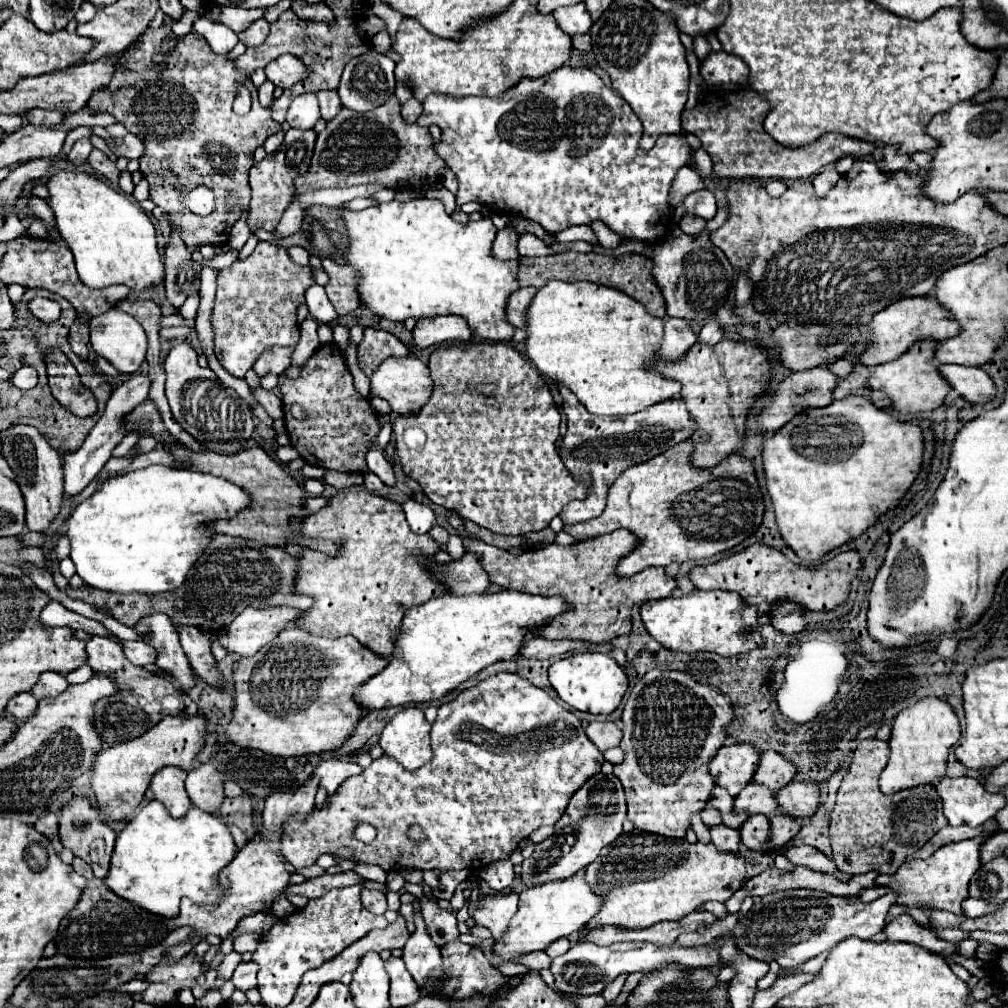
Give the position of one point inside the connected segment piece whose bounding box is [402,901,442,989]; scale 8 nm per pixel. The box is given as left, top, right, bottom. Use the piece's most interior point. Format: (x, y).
(421, 955)

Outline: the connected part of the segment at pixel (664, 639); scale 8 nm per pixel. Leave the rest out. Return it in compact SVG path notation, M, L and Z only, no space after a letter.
M698 591L684 597L666 597L658 601L648 601L640 607L640 617L646 631L666 649L698 653L712 651L722 657L732 657L748 653L762 645L760 621L756 609L740 599L738 593L728 591Z

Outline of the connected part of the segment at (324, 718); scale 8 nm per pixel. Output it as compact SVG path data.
M298 627L282 629L272 641L270 649L262 647L254 657L242 657L234 663L234 709L226 727L226 739L238 747L260 749L276 757L310 755L332 751L352 735L362 717L362 709L354 703L354 687L382 671L386 659L362 647L354 637L312 637Z

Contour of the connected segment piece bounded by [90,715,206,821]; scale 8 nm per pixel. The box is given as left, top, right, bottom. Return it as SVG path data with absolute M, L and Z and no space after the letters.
M166 715L158 725L154 725L144 735L100 749L90 769L92 771L90 785L98 801L98 807L96 807L98 813L106 815L112 821L130 817L134 809L140 805L154 771L166 765L174 765L184 771L192 769L194 757L202 749L202 743L204 743L204 731L206 731L206 721L200 715L196 717L186 717L186 715L168 717Z

